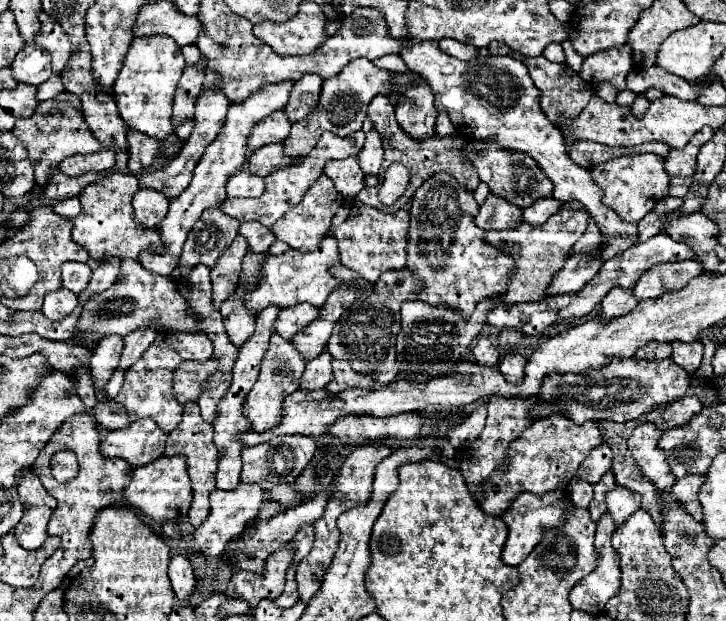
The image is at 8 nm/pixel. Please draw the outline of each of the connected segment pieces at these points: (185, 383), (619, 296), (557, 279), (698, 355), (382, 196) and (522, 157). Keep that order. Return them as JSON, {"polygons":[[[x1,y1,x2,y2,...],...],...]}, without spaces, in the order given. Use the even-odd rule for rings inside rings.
{"polygons":[[[211,356,205,362,197,362,197,360,185,360,177,366,177,370,173,372,173,396,181,402,195,402,203,392,205,386,209,382,209,378,215,374,217,370,217,358]],[[613,288,601,302,601,310,599,314,603,316,603,320,611,320,615,316,623,316,627,312,631,312,637,306,637,298,633,294,631,288]],[[595,252,595,256,569,256,565,260,565,266,555,272,547,292,549,296,557,296,557,294,575,294,579,292,601,268,603,260,599,256,599,252]],[[673,340,671,346,673,346,671,358,675,360,675,364,683,366,687,372,695,372,699,368,701,358,703,358,703,344,699,340,689,342,689,344,685,344,681,340]],[[391,164,383,176,383,184,379,188,379,200,383,204,393,204,405,192,407,184,409,184,409,170,401,164]],[[473,140,473,142,467,144,467,150,481,150,473,158,473,166,477,168,479,180,489,186,491,194,497,194,497,196,505,198,507,202,515,204,521,210,529,208,539,198,551,198,551,194,553,194,551,180,547,180,545,172,539,168,539,164,531,156,527,156,525,152,499,148,493,140,489,140,489,142]]]}

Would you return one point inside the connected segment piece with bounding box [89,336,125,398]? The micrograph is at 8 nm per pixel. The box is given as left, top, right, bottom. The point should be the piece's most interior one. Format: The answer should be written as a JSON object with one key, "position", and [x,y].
{"position":[105,359]}

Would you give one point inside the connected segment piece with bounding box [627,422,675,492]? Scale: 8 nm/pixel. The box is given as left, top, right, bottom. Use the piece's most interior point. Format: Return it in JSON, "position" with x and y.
{"position":[650,458]}

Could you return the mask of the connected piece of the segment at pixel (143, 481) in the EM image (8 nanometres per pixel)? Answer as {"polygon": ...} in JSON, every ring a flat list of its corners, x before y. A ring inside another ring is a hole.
{"polygon":[[161,456,151,464,133,468,133,476,129,486,123,490,123,498,113,506,119,508,129,502,129,506,133,506,135,512,139,512,139,516,147,516,155,522,163,522,163,520,181,522,187,516,187,510,191,506,191,496,193,492,191,492,187,466,185,466,185,456,171,456,171,458]]}

